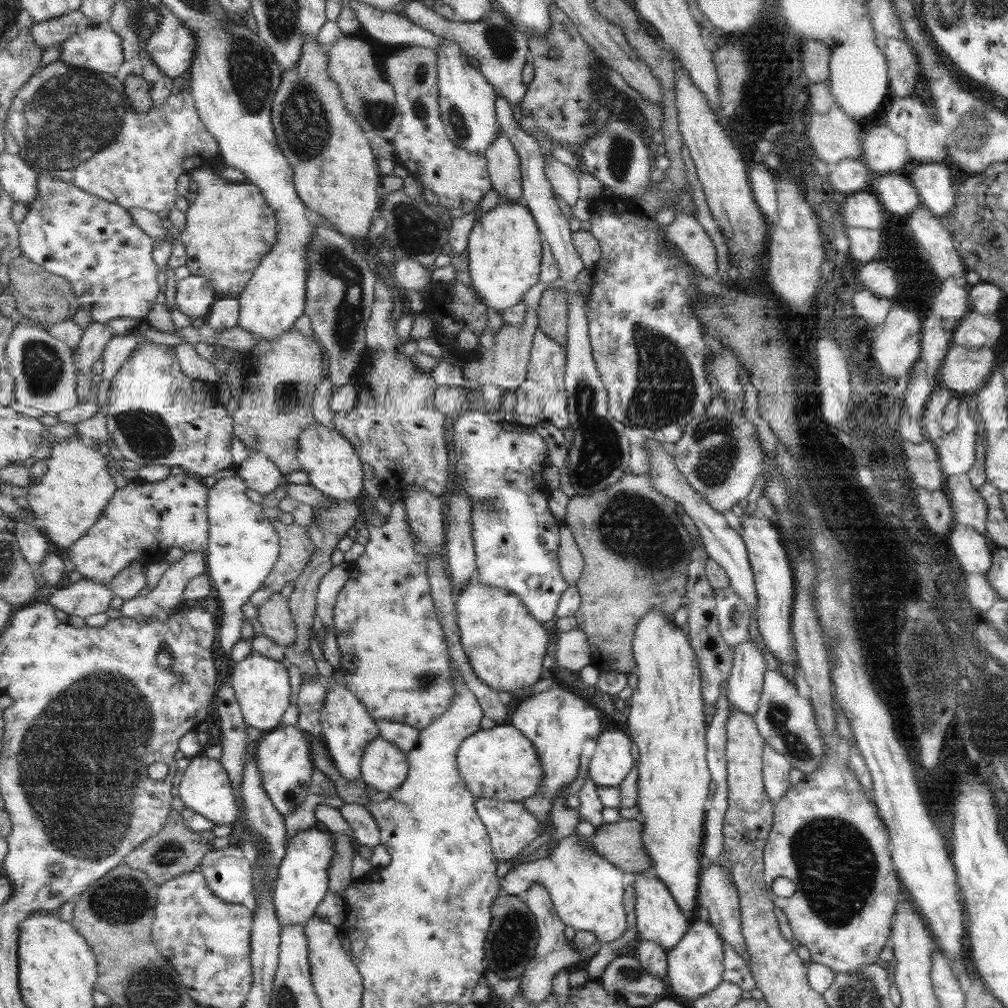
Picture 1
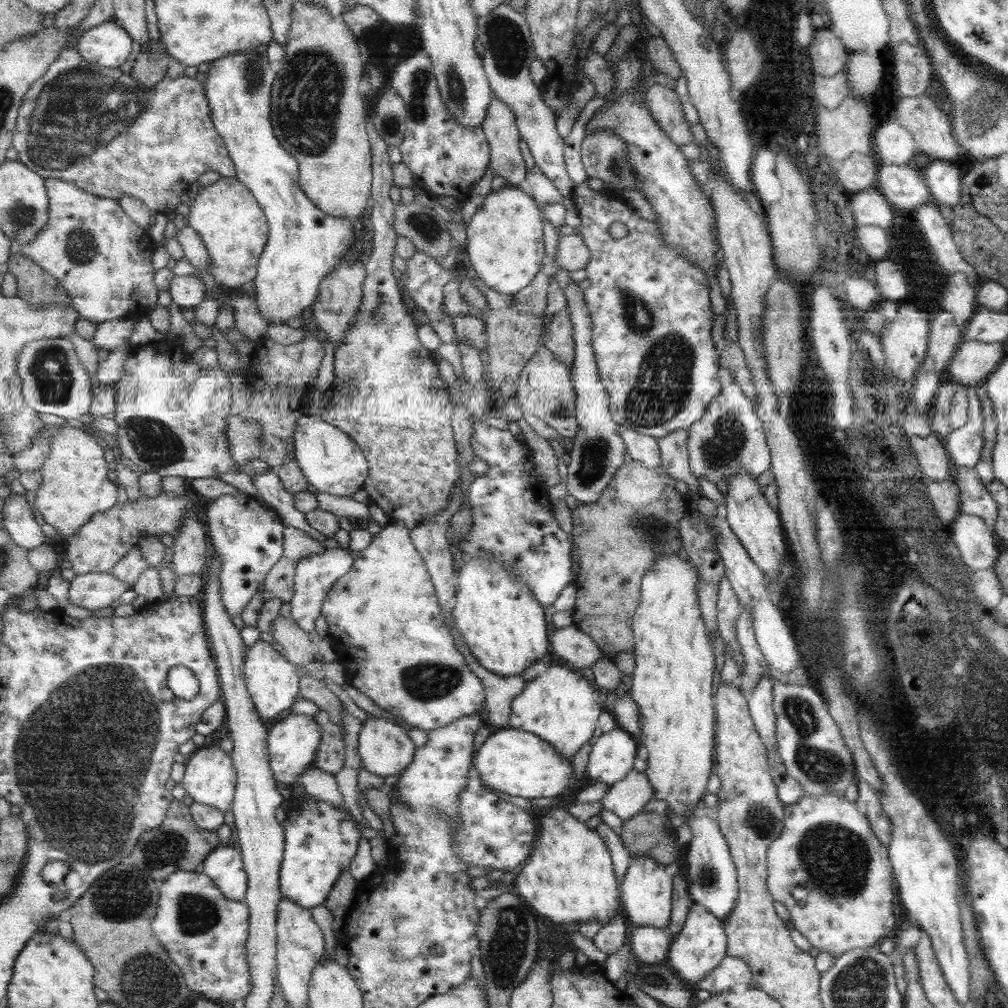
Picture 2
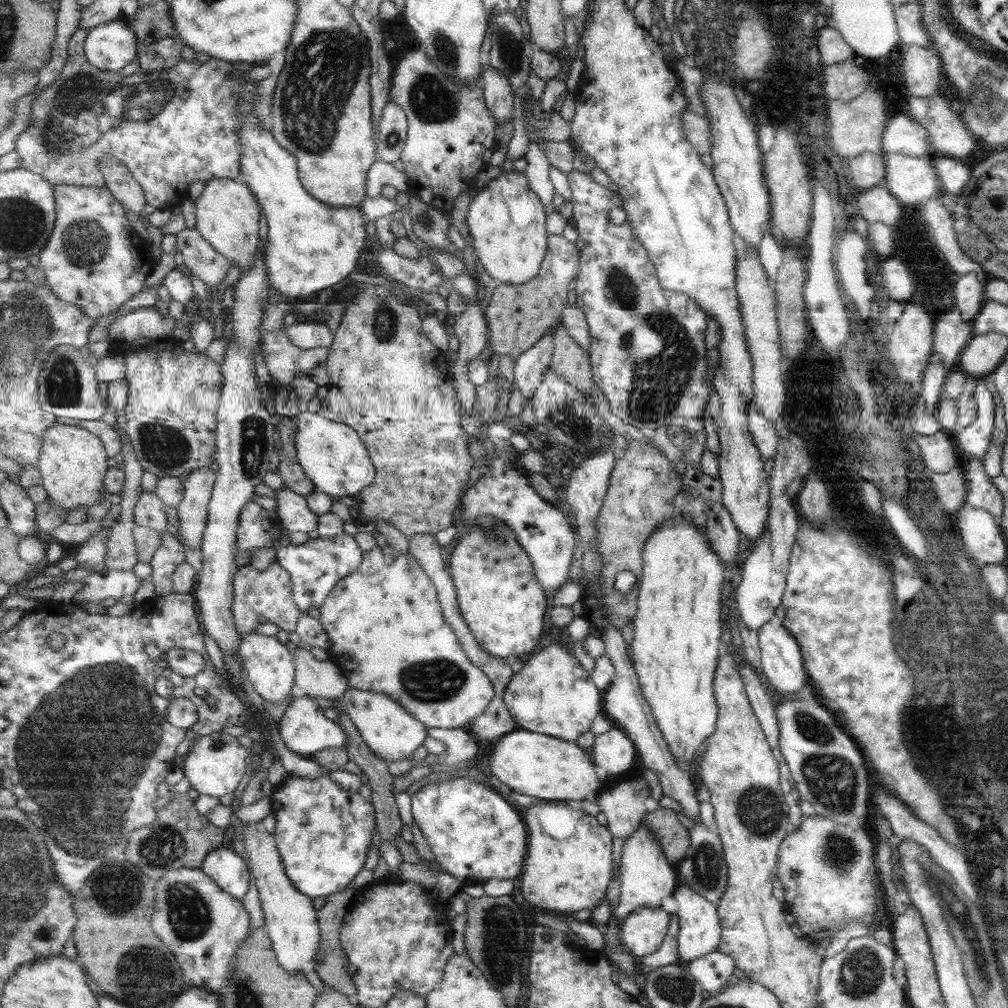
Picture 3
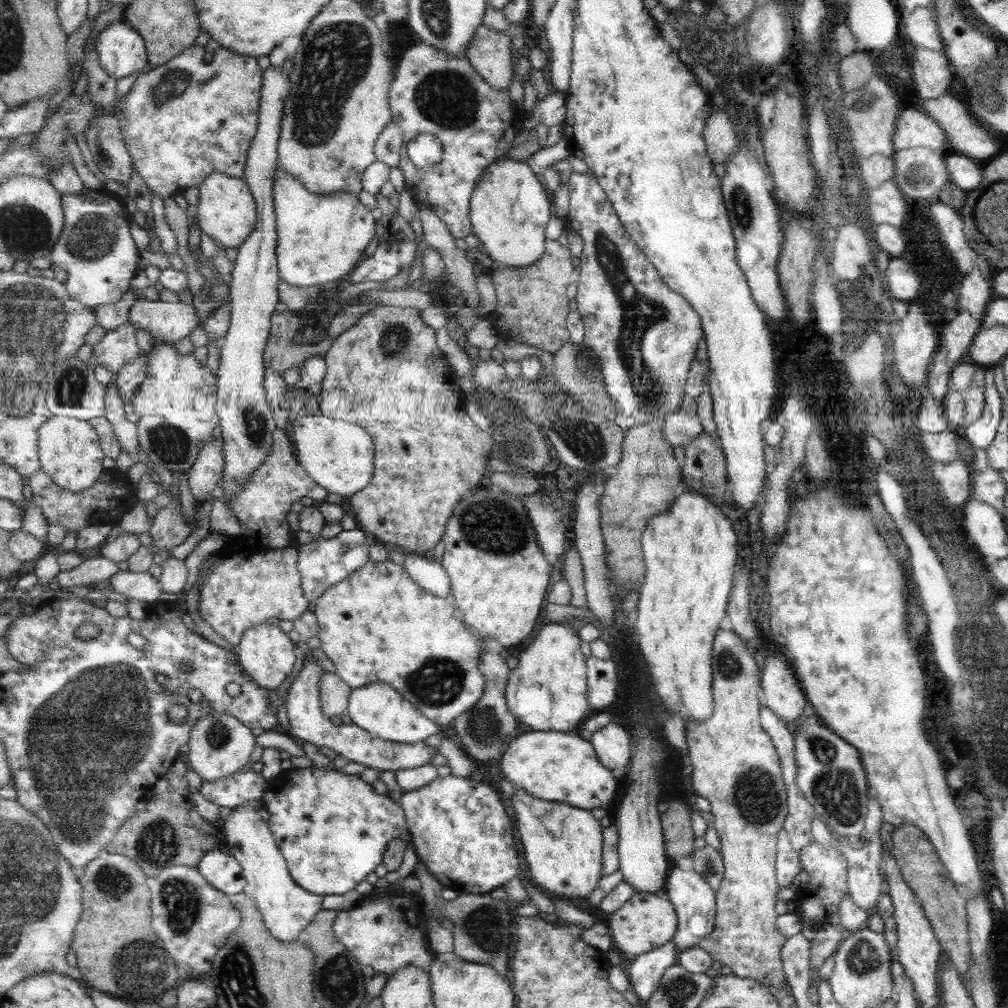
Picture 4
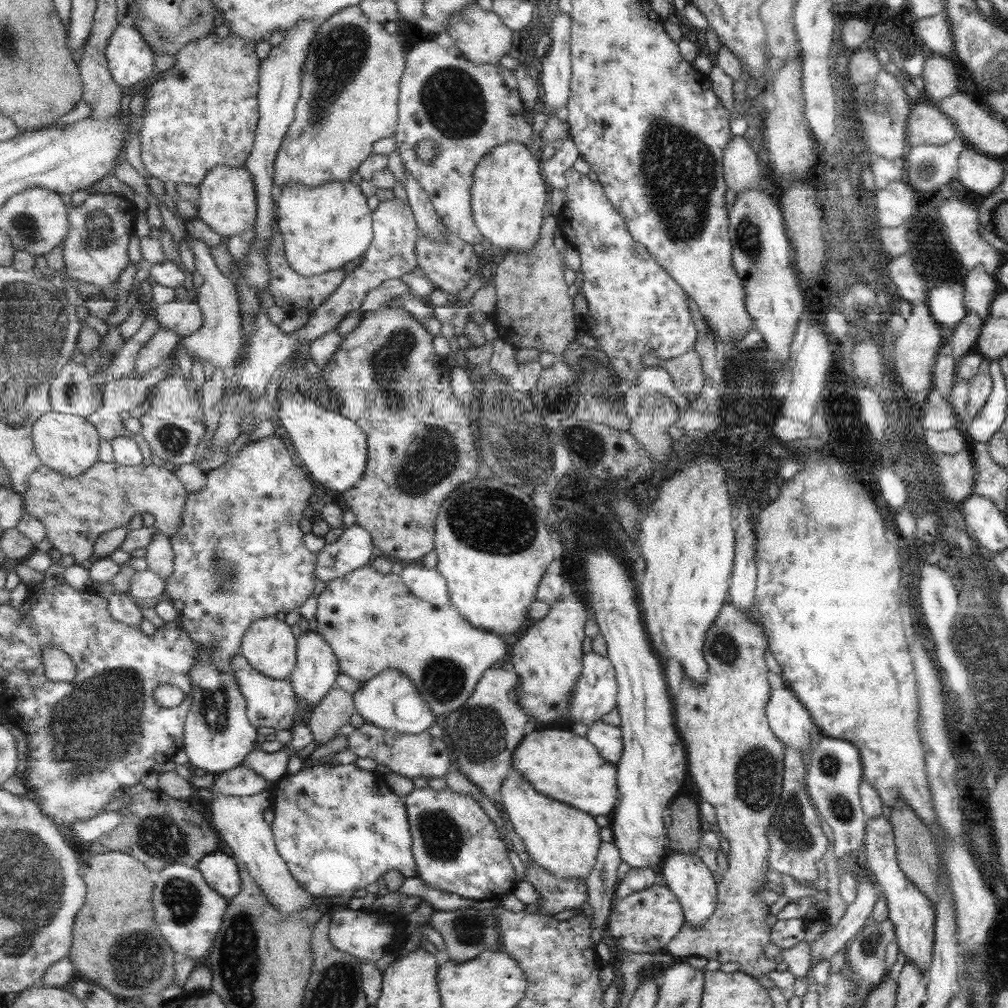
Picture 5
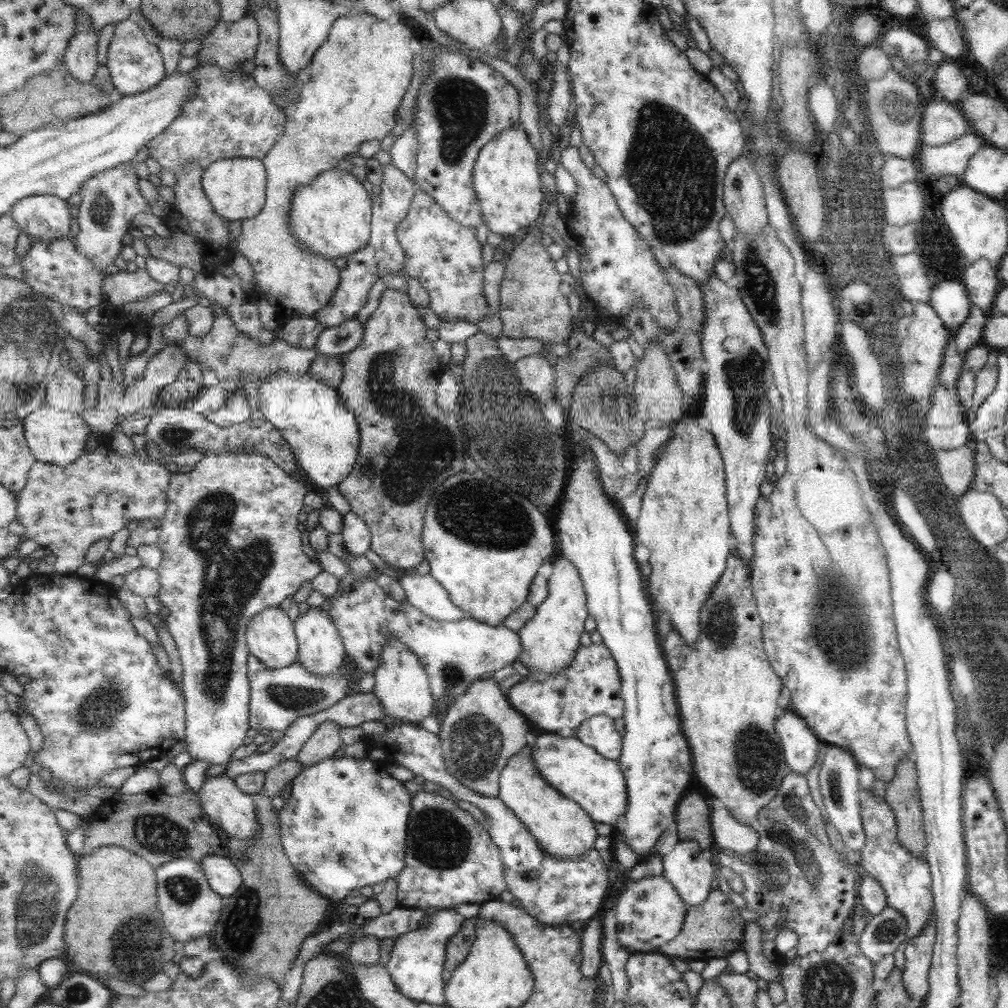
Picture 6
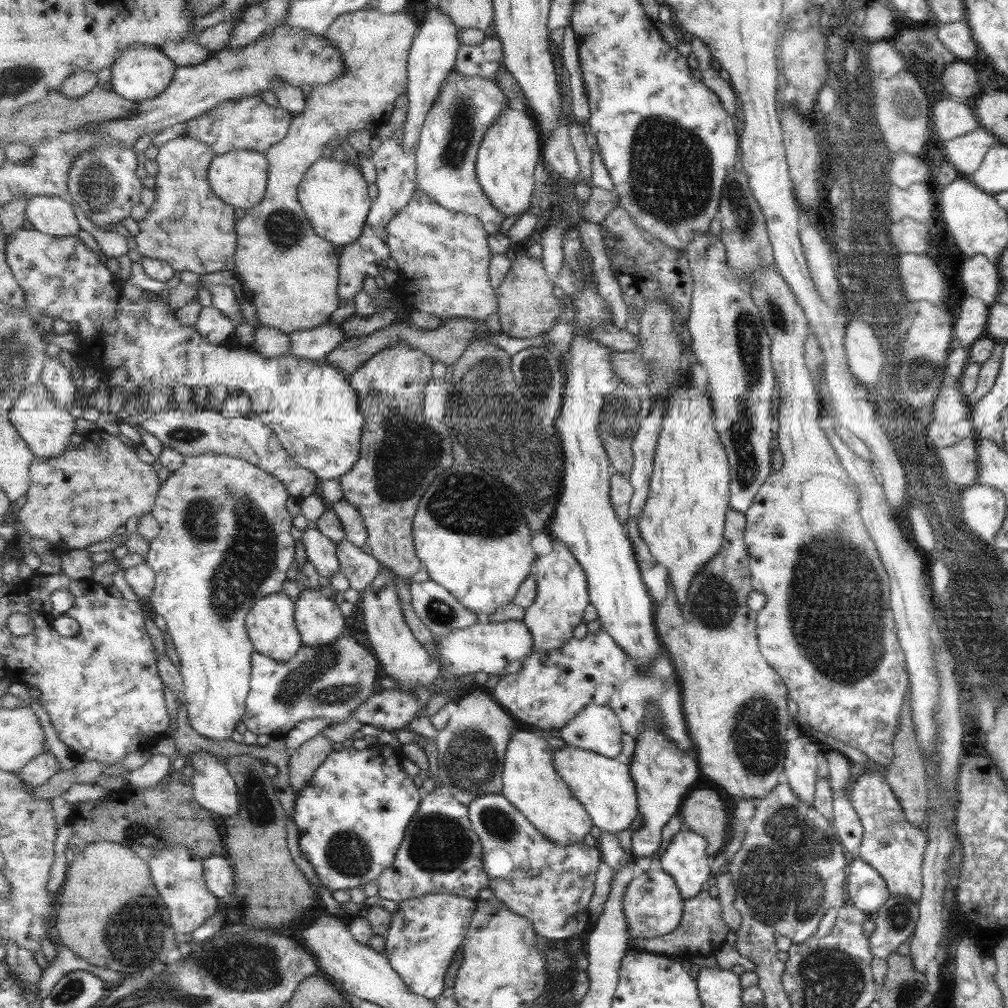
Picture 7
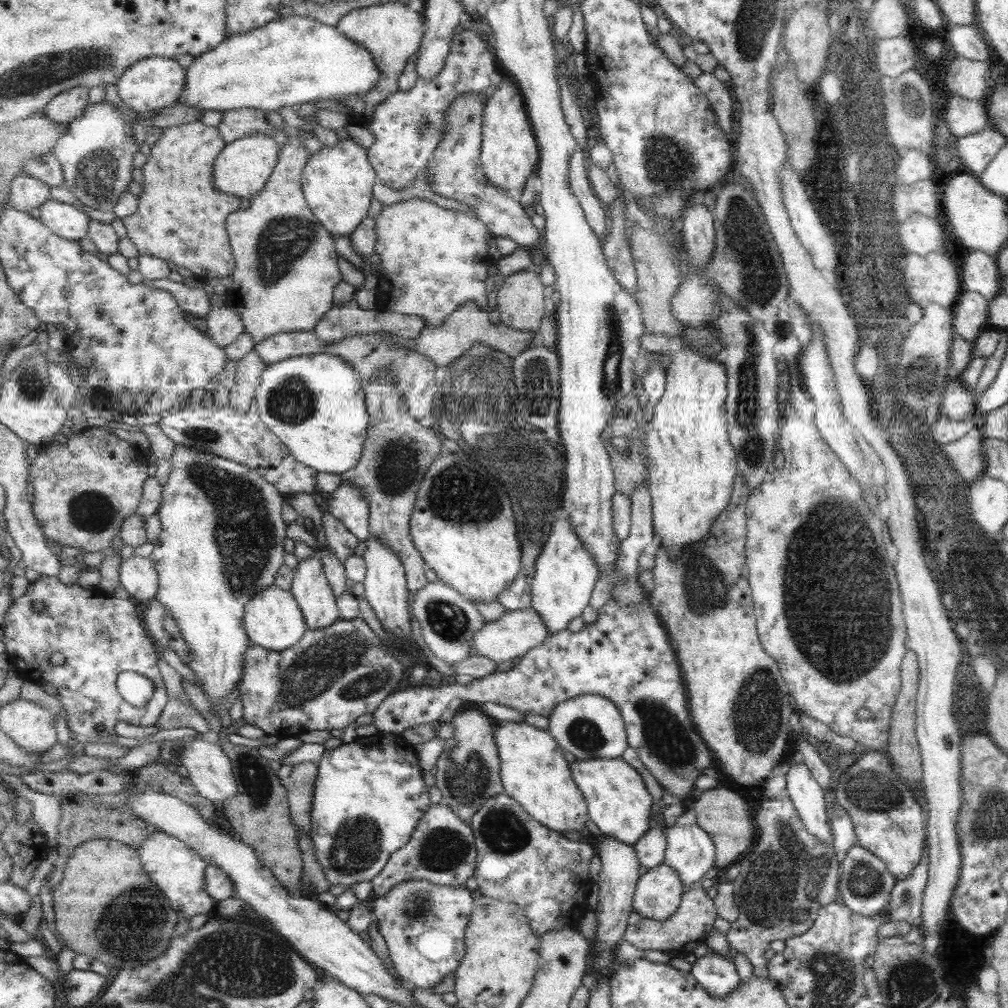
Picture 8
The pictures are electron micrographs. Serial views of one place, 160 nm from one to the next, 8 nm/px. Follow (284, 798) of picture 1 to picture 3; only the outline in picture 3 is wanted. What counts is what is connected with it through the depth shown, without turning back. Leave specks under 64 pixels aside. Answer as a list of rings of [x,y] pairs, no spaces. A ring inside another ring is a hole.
[[[297,692],[294,702],[285,711],[279,724],[279,734],[286,747],[301,757],[312,757],[314,752],[333,747],[348,747],[348,734],[343,727],[337,721],[327,718],[313,697],[302,692]]]

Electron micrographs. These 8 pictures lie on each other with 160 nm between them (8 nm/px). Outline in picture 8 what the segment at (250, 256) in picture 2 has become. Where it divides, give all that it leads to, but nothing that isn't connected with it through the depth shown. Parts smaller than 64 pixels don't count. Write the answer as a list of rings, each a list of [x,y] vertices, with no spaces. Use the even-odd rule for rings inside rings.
[[[257,133],[226,144],[214,164],[213,184],[221,192],[253,200],[270,182],[271,175],[279,162],[279,144],[272,136]]]

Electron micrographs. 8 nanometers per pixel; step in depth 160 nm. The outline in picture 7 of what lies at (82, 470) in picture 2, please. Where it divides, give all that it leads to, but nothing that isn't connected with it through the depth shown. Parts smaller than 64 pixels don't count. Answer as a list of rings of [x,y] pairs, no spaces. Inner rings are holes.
[[[41,381],[34,382],[23,389],[15,407],[10,410],[10,421],[25,439],[36,457],[59,458],[70,448],[71,436],[75,434],[75,419],[67,410],[55,406],[49,390]]]

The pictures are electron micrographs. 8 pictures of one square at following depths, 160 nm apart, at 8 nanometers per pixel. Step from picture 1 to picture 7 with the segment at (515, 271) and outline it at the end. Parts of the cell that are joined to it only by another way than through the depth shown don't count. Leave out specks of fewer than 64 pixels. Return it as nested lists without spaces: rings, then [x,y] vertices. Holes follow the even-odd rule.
[[[508,108],[491,126],[478,154],[478,179],[486,196],[504,214],[529,212],[535,190],[535,166],[543,160],[543,140],[537,132],[535,117],[529,112]]]

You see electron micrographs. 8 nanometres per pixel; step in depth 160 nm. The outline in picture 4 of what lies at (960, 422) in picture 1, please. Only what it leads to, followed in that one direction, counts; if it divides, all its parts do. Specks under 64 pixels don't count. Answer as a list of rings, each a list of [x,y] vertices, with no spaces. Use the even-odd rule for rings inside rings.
[[[987,370],[984,376],[983,412],[981,416],[964,427],[960,435],[974,448],[985,450],[995,436],[997,425],[1001,420],[1001,398],[991,380],[991,370]]]

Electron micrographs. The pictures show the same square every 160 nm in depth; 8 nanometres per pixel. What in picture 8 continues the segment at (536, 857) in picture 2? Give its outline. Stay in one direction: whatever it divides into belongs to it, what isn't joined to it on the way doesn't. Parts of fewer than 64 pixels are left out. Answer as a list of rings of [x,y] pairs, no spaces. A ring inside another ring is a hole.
[[[526,722],[500,723],[495,731],[500,758],[502,760],[502,783],[505,793],[514,797],[527,809],[527,813],[541,824],[559,833],[563,831],[580,831],[590,820],[586,797],[575,782],[570,763],[565,760],[564,750],[548,730],[537,729]]]

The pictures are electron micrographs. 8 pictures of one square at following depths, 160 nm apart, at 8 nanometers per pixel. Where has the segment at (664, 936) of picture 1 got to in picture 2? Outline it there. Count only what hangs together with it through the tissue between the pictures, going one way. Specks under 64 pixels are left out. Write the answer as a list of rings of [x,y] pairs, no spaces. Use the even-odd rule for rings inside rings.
[[[635,858],[635,862],[628,868],[621,898],[632,927],[654,926],[667,930],[673,911],[674,884],[672,869],[659,864],[654,858]]]

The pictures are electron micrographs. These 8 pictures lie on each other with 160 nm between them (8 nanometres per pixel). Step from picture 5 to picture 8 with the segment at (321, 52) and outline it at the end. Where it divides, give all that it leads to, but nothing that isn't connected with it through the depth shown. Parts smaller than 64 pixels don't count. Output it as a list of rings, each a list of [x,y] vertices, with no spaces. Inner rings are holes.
[[[391,1],[356,8],[343,16],[336,27],[339,32],[362,44],[371,54],[374,54],[375,62],[380,64],[382,70],[380,81],[366,95],[350,96],[341,102],[353,111],[355,119],[366,121],[373,108],[383,104],[392,94],[399,92],[399,76],[403,74],[409,58],[420,50],[427,23],[423,13],[410,10],[406,2]],[[289,137],[280,148],[279,162],[270,182],[254,196],[248,209],[241,209],[228,216],[228,231],[236,269],[232,276],[233,285],[228,289],[227,295],[241,314],[246,333],[251,336],[255,345],[282,333],[314,330],[335,306],[335,289],[344,281],[339,256],[335,250],[335,240],[321,224],[318,216],[315,216],[303,192],[302,174],[308,162],[310,154],[302,139]]]

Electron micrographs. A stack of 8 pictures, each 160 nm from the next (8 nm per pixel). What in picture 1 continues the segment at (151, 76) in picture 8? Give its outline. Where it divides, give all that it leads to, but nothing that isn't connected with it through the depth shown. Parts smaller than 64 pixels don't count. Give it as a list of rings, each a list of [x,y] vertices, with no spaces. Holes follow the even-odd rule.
[[[89,26],[62,42],[60,61],[115,76],[123,64],[123,40],[106,26]]]

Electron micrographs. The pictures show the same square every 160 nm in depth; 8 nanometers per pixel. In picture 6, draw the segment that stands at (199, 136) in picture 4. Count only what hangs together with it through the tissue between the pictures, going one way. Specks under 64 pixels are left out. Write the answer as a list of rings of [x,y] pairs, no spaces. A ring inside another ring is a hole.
[[[248,15],[237,22],[224,22],[221,21],[218,26],[214,28],[213,31],[210,32],[204,39],[202,39],[202,49],[196,54],[196,58],[200,60],[201,64],[190,73],[194,80],[196,80],[196,89],[194,92],[194,97],[189,99],[182,108],[181,114],[174,120],[174,123],[171,124],[163,134],[159,134],[159,136],[155,137],[153,140],[150,140],[149,143],[146,144],[148,148],[148,156],[154,158],[162,168],[171,172],[180,172],[188,162],[196,162],[199,166],[206,168],[217,162],[218,160],[225,159],[235,159],[237,156],[244,156],[245,158],[256,158],[259,160],[264,160],[264,158],[273,150],[273,147],[277,144],[278,140],[283,137],[283,132],[286,131],[287,128],[287,113],[284,108],[280,108],[274,100],[272,99],[271,93],[263,88],[257,81],[256,78],[252,75],[252,73],[243,72],[243,68],[241,68],[241,64],[243,62],[248,62],[248,60],[253,61],[256,55],[258,54],[258,48],[260,45],[260,36],[259,36],[259,24],[253,15]]]

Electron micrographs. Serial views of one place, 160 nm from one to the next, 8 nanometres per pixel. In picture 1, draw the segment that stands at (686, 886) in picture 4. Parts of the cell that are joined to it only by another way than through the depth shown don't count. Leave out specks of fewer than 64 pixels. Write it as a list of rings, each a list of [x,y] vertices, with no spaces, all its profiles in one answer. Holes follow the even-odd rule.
[[[702,912],[693,918],[690,931],[682,938],[682,942],[668,951],[668,982],[677,1000],[690,1006],[699,997],[714,990],[721,980],[723,940],[717,929],[707,923]]]

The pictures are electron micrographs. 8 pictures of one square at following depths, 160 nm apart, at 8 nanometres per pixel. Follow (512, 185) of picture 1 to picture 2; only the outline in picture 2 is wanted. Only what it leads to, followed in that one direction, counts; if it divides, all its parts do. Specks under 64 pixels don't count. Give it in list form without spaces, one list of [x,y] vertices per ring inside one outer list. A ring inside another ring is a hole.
[[[495,96],[487,111],[482,129],[485,131],[487,141],[491,146],[490,168],[495,172],[495,175],[504,178],[508,185],[521,184],[523,180],[528,178],[528,171],[525,160],[521,156],[521,148],[519,148],[522,137],[520,136],[515,113],[511,110],[511,107]]]

